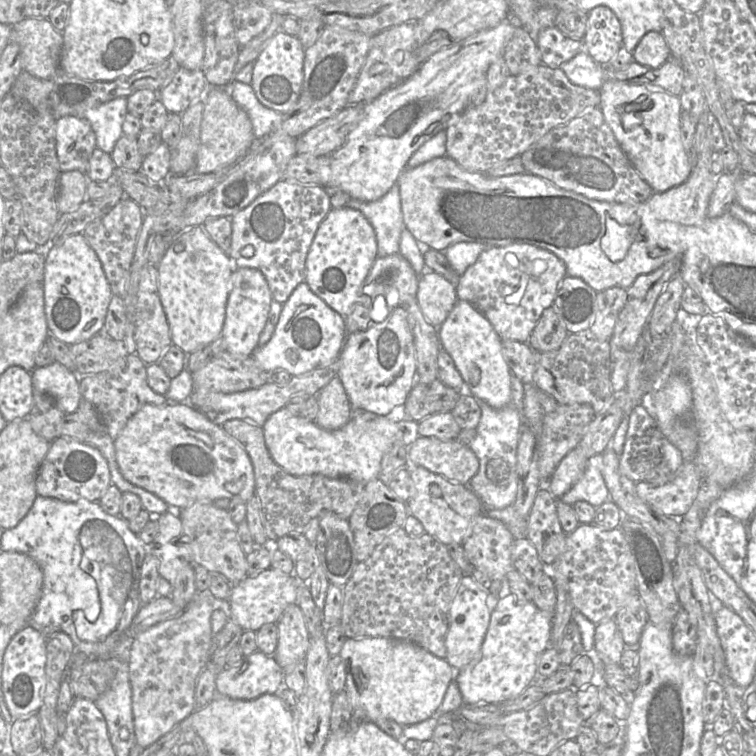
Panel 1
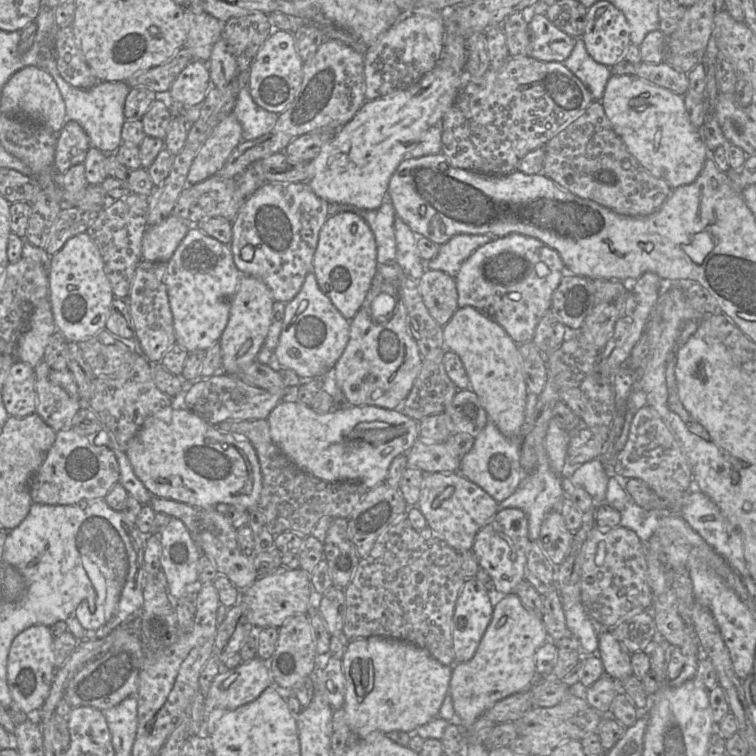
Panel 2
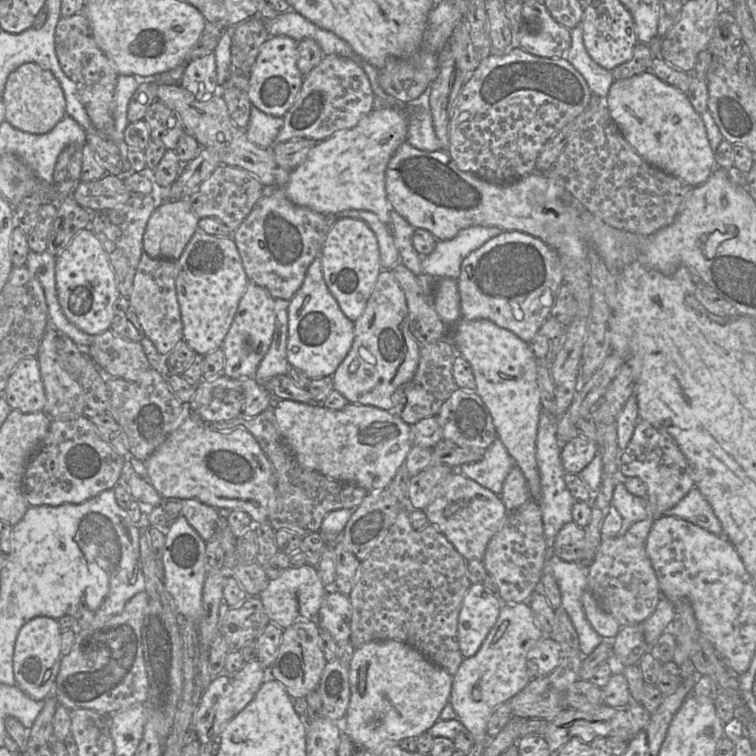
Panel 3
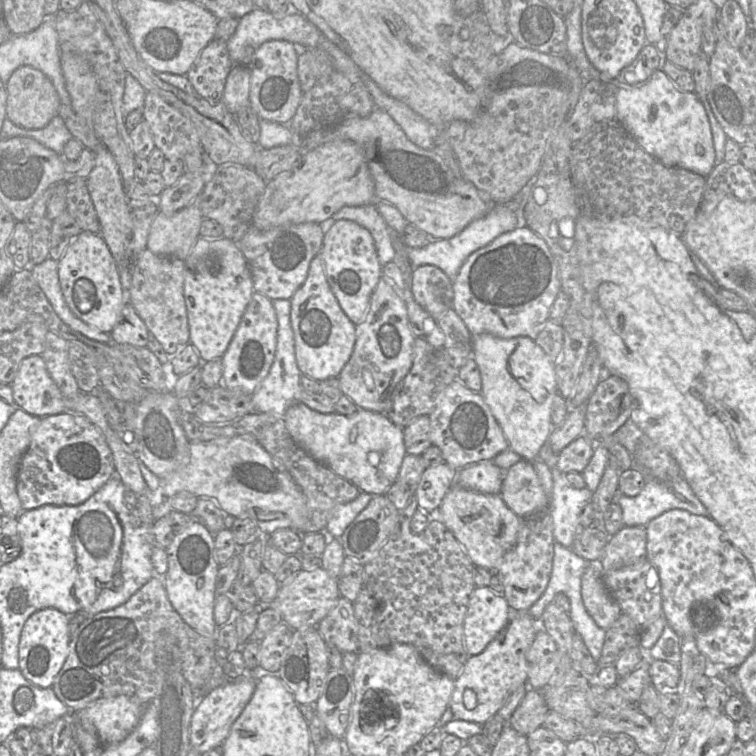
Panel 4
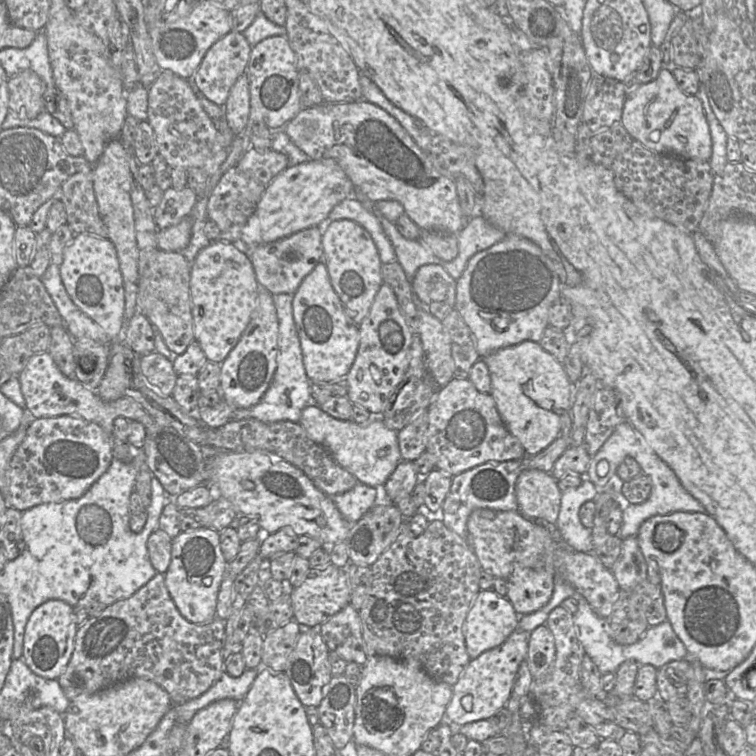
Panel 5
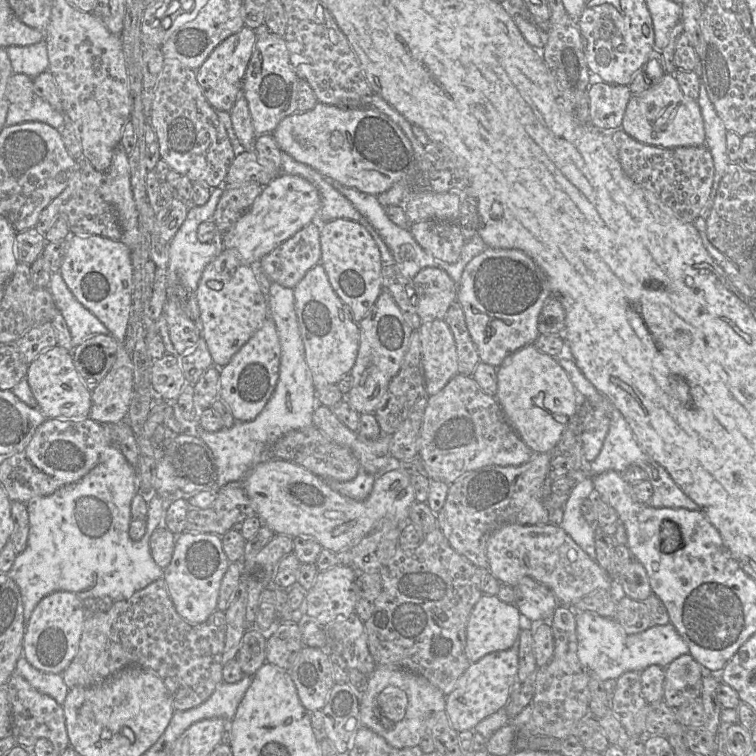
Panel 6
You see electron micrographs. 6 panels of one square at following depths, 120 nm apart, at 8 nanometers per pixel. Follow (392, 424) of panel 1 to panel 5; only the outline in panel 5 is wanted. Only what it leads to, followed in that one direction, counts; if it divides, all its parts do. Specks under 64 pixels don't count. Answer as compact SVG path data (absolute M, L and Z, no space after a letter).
M311 401L302 410L299 423L310 439L326 448L341 467L367 486L382 488L402 461L397 432L389 429L380 417L373 417L366 424L339 420Z

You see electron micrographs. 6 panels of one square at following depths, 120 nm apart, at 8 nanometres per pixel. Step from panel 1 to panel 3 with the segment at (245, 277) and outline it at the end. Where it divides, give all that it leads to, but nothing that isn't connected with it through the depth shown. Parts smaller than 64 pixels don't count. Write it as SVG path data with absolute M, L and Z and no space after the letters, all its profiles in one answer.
M249 282L222 345L225 354L223 371L225 376L233 379L254 377L273 339L276 318L274 301L275 299L271 297L266 289Z

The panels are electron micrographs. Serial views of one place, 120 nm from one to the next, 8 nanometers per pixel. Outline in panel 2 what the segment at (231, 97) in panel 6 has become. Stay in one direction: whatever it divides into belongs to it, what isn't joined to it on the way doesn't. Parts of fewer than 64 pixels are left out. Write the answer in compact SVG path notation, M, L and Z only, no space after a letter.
M193 60L180 72L178 77L172 83L168 91L168 95L172 101L178 102L182 104L184 107L199 106L199 112L200 112L200 105L204 101L210 87L211 87L210 74L209 74L209 70L205 65L205 62L200 60Z

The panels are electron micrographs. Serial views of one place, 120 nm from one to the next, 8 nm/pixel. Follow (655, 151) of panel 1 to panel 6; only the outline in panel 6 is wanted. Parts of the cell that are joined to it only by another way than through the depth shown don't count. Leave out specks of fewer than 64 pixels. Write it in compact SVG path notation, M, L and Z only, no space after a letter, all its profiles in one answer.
M665 73L657 85L631 96L621 128L639 142L663 148L701 146L706 142L698 101L686 96L675 76L670 73Z

